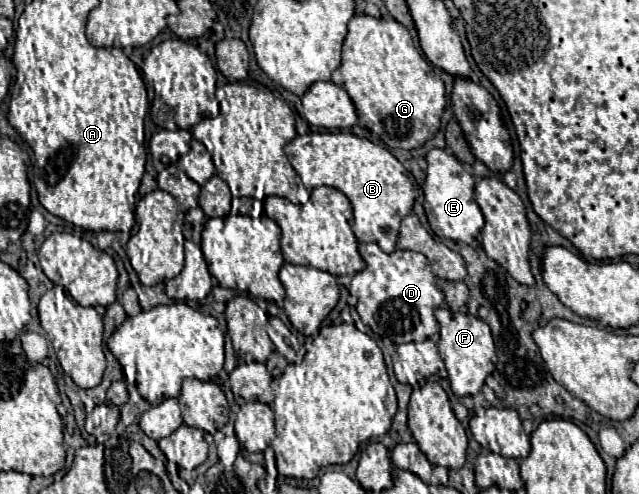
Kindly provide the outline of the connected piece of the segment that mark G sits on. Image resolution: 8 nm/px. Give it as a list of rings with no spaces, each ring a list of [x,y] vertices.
[[[354,16],[350,20],[348,36],[342,48],[342,64],[332,74],[332,82],[348,92],[348,96],[356,106],[360,122],[368,130],[378,134],[380,140],[390,148],[404,148],[404,150],[420,148],[440,130],[440,120],[446,106],[444,82],[432,70],[428,60],[418,52],[410,32],[392,18],[376,20],[372,16]]]

